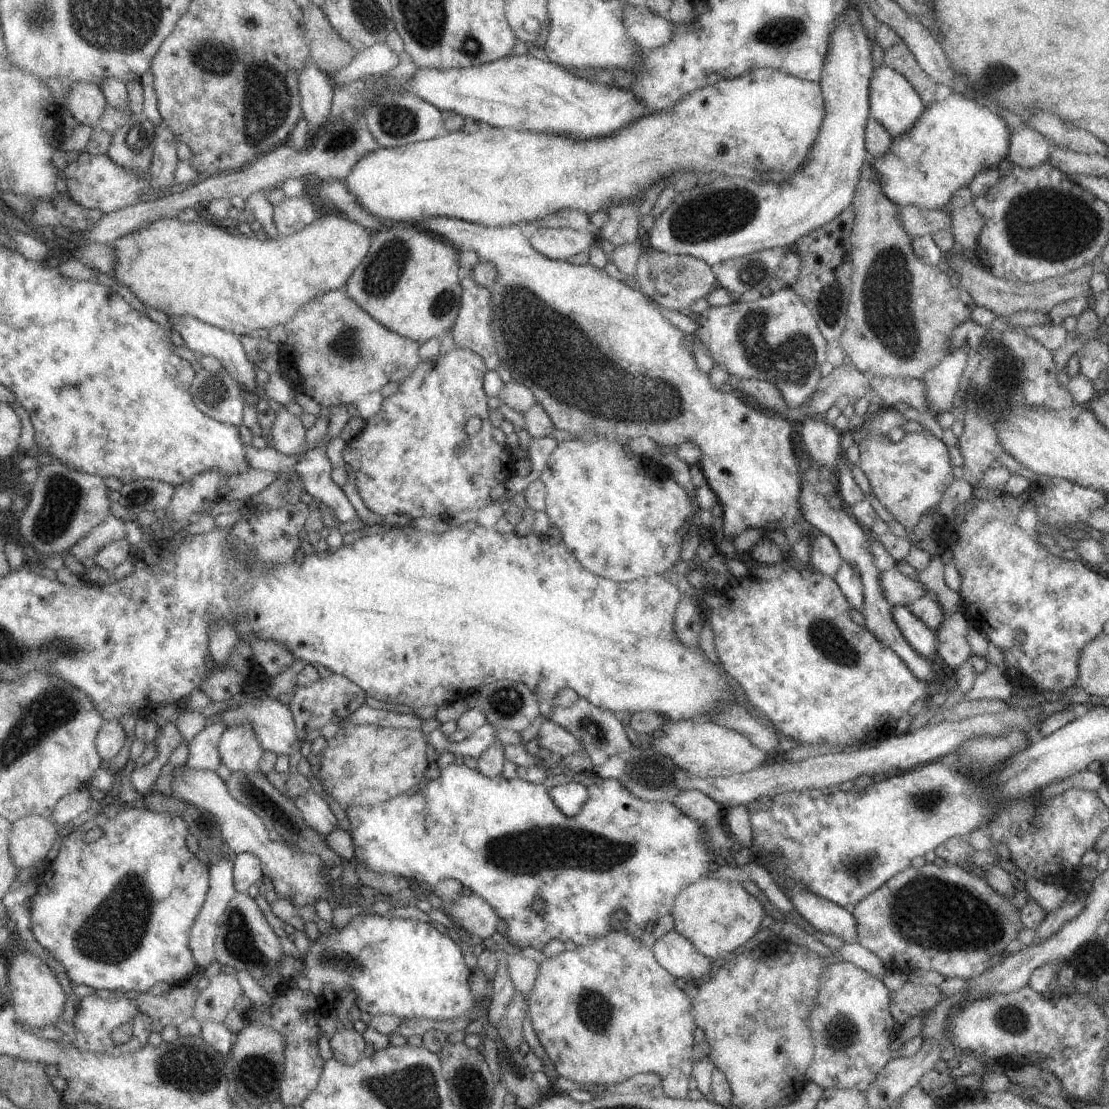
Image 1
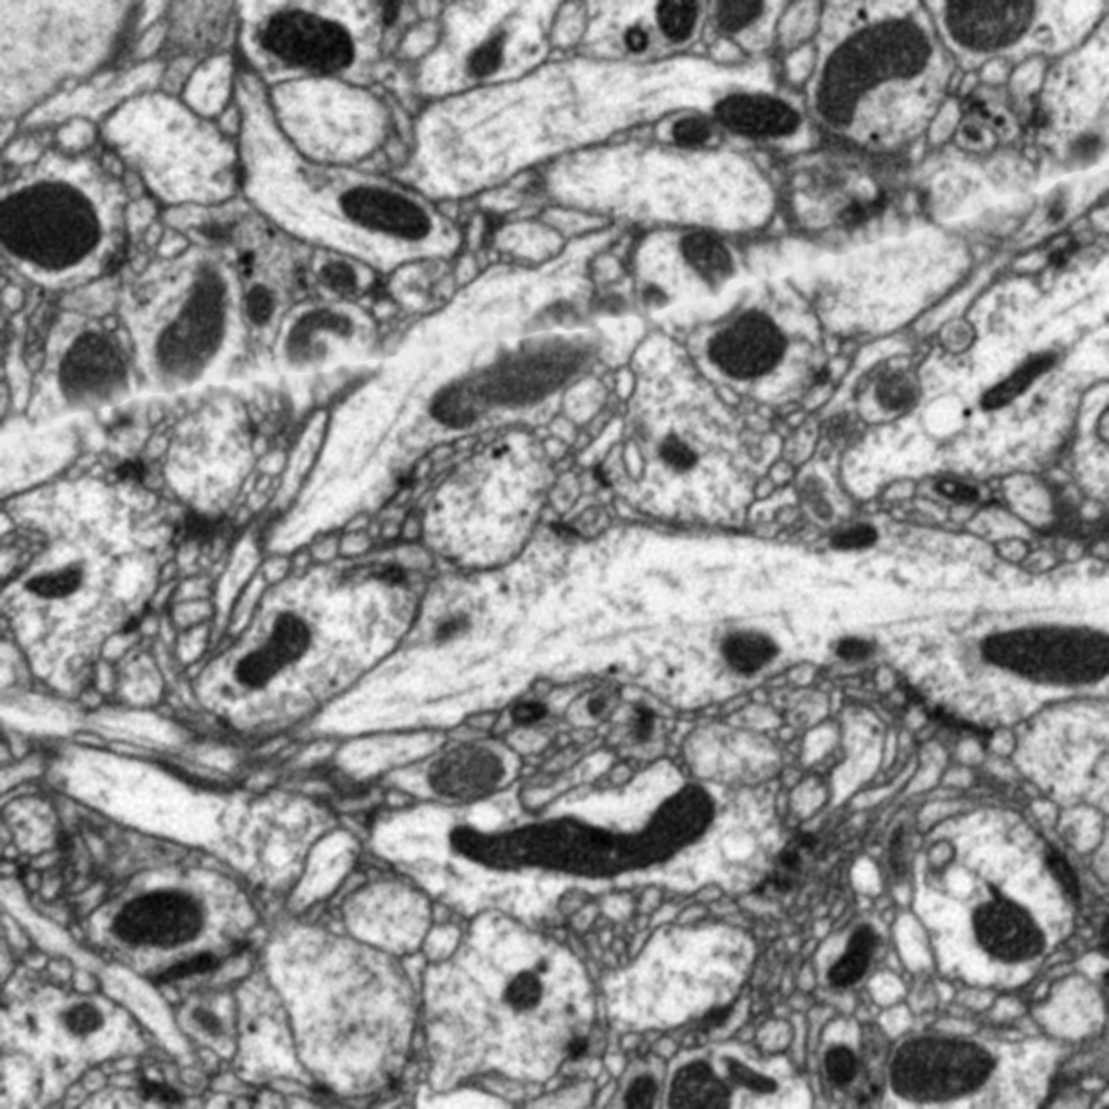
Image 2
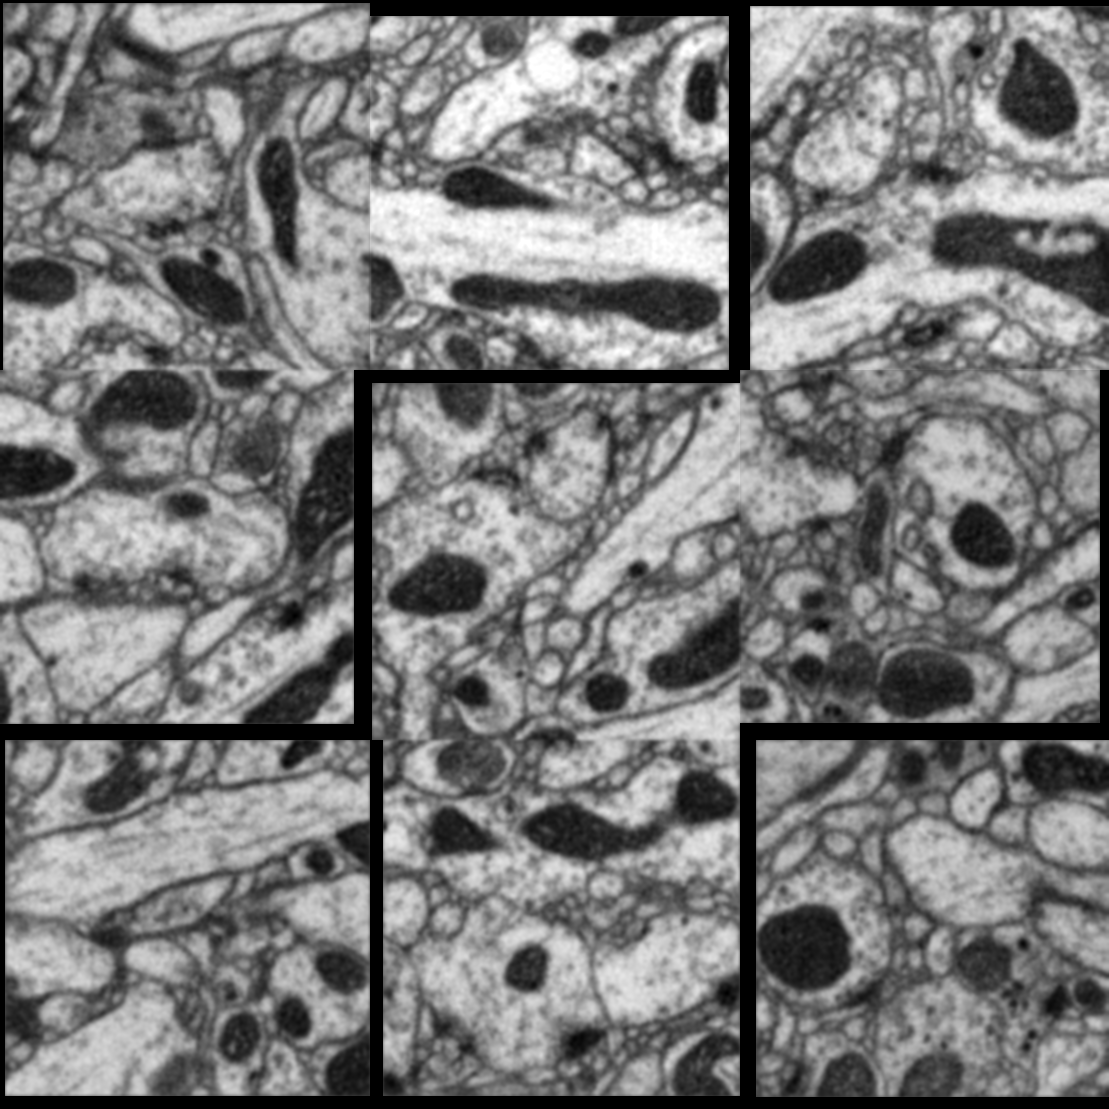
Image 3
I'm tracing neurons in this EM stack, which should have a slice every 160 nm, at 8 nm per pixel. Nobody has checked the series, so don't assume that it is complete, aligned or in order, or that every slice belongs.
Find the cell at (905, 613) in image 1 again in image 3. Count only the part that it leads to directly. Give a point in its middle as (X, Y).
(551, 669)

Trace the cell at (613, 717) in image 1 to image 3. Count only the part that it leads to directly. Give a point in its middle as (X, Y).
(970, 321)

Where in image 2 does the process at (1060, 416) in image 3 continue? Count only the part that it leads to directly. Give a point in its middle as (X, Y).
(1081, 826)

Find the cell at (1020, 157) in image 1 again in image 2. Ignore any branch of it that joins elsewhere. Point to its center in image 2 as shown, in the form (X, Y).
(79, 135)

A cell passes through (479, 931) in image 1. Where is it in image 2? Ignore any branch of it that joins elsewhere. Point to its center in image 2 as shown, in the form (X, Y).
(620, 908)

